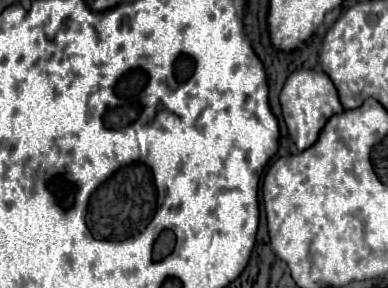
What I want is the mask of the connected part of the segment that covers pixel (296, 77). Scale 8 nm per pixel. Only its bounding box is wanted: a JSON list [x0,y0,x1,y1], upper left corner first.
[280,69,344,151]

